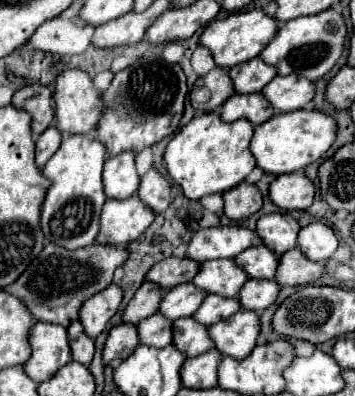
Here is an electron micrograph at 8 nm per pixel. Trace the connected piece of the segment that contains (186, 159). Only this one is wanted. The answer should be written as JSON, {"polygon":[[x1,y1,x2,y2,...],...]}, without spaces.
{"polygon":[[204,112,194,116,166,146,164,162,170,178,180,184,184,196,192,200,198,200,206,194,228,192,244,182,256,166,256,160,250,152,252,132,254,126,250,120,236,120,228,124,220,120,220,112]]}

